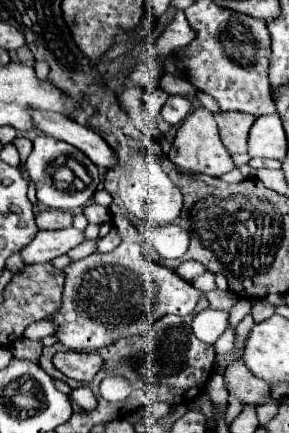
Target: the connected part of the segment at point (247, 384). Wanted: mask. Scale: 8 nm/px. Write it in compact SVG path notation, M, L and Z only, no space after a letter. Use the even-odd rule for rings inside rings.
M241 359L233 361L227 369L225 369L225 381L227 381L227 391L247 403L253 401L263 401L265 397L269 397L269 383L265 383L263 379L255 377L247 365L243 365Z

